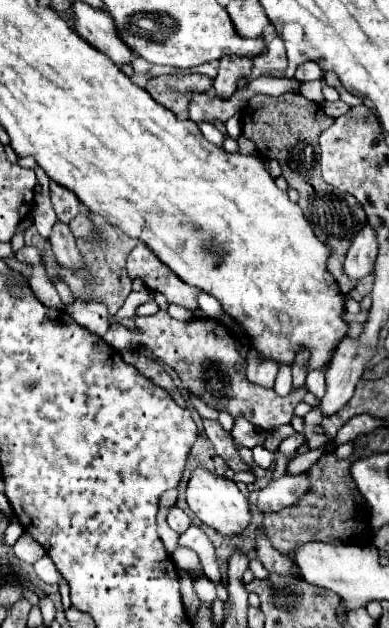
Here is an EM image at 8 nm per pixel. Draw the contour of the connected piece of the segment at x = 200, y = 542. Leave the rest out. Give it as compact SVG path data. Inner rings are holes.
M191 524L189 530L179 536L179 546L185 546L185 548L191 548L193 552L197 552L203 574L217 586L217 598L221 602L229 600L229 592L225 592L225 586L221 582L221 570L219 570L219 564L215 558L215 548L213 548L211 540L205 536L205 532L199 526Z

